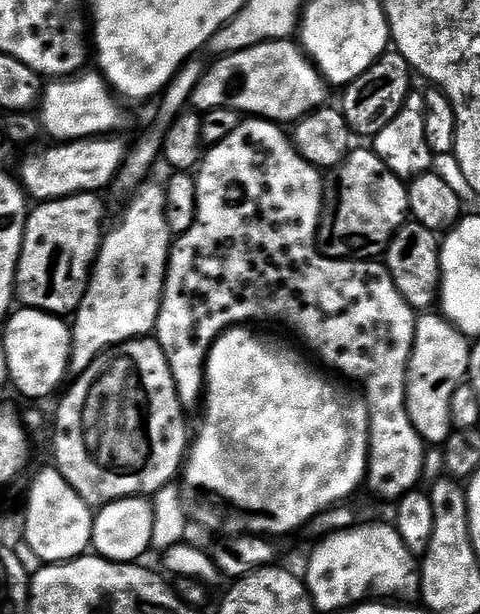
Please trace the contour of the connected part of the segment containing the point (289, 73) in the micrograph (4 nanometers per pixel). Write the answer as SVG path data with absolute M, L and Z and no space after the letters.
M292 39L269 40L222 55L219 59L222 60L215 61L210 68L208 65L193 91L191 104L198 113L230 108L249 118L272 120L274 124L289 126L289 123L300 122L326 107L325 99L330 91L326 79Z

